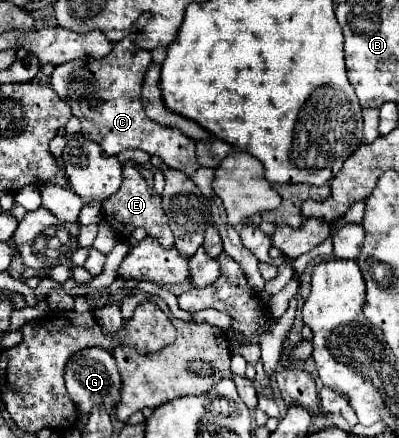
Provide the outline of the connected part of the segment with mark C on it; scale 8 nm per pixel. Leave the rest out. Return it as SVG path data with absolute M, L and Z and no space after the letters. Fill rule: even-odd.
M140 51L132 61L122 61L112 55L106 55L104 59L84 59L84 63L66 63L64 67L54 69L50 77L50 85L62 99L68 99L68 105L72 107L72 115L76 115L82 123L82 135L90 141L100 143L106 155L118 155L124 149L142 149L148 155L160 157L170 169L180 169L188 177L192 177L194 183L200 187L202 195L212 203L212 219L216 229L220 231L224 251L244 269L250 287L254 291L260 291L264 287L264 279L258 271L258 259L248 249L244 249L236 229L224 223L224 205L210 187L214 179L214 169L206 169L198 165L195 154L196 142L182 135L180 129L160 127L158 123L152 123L144 115L144 107L140 103L140 89L150 61L152 61L150 53Z

